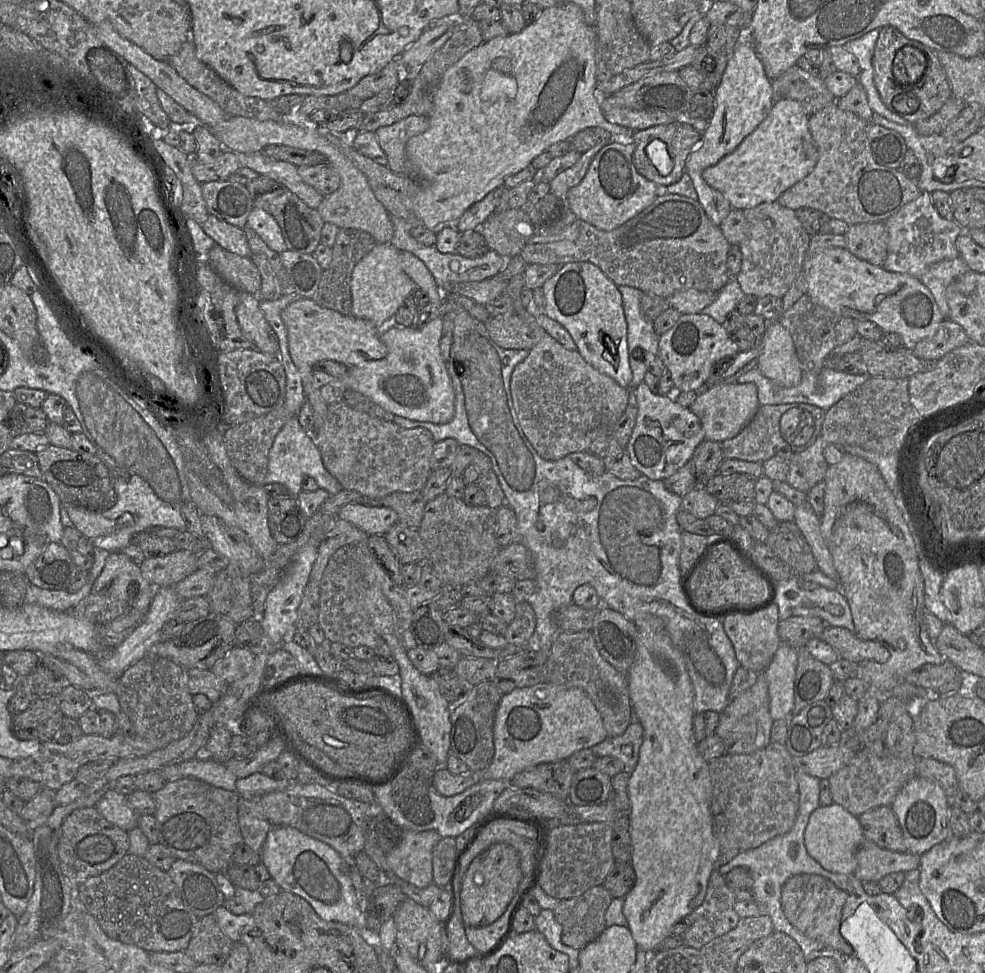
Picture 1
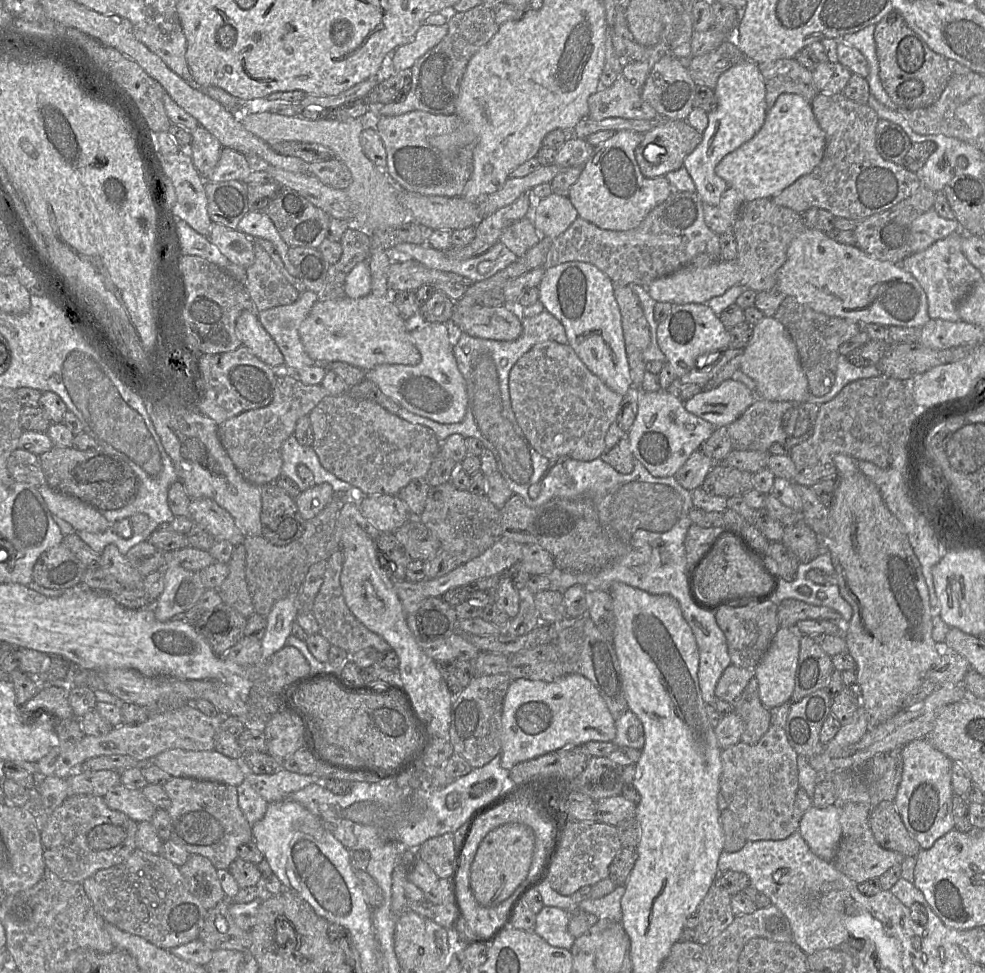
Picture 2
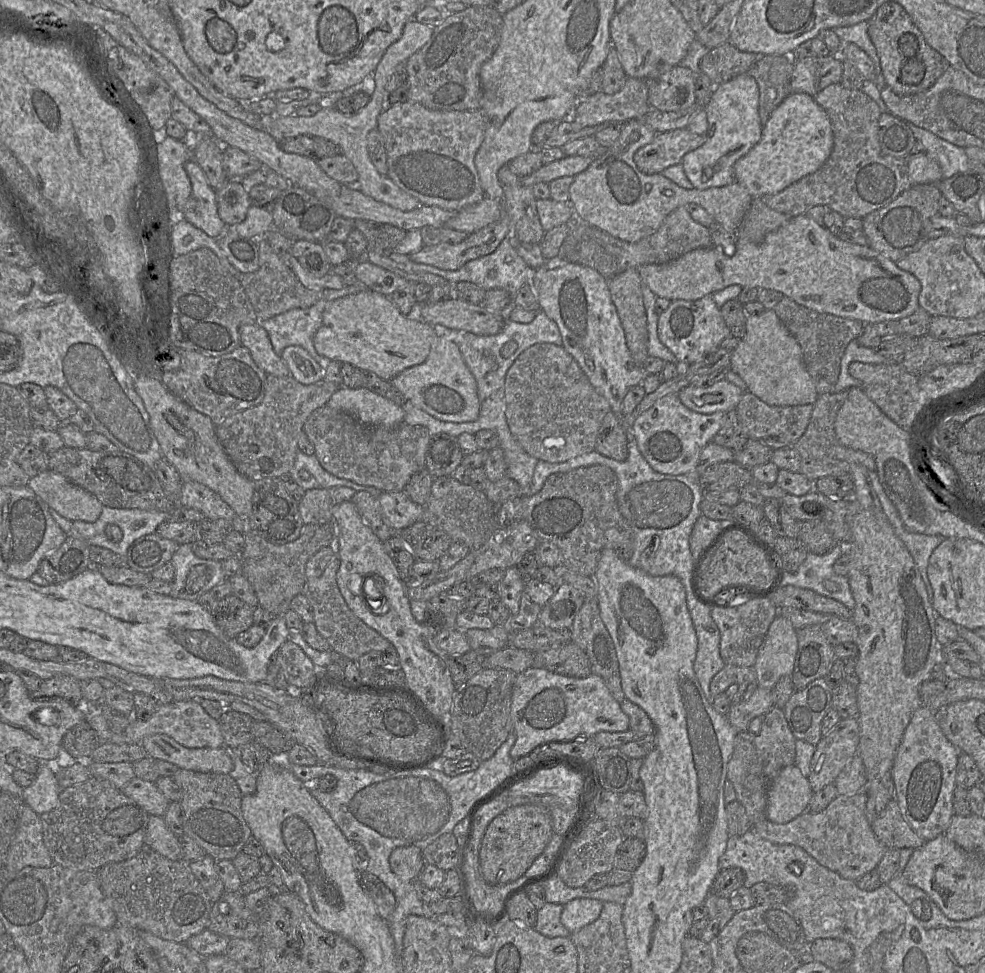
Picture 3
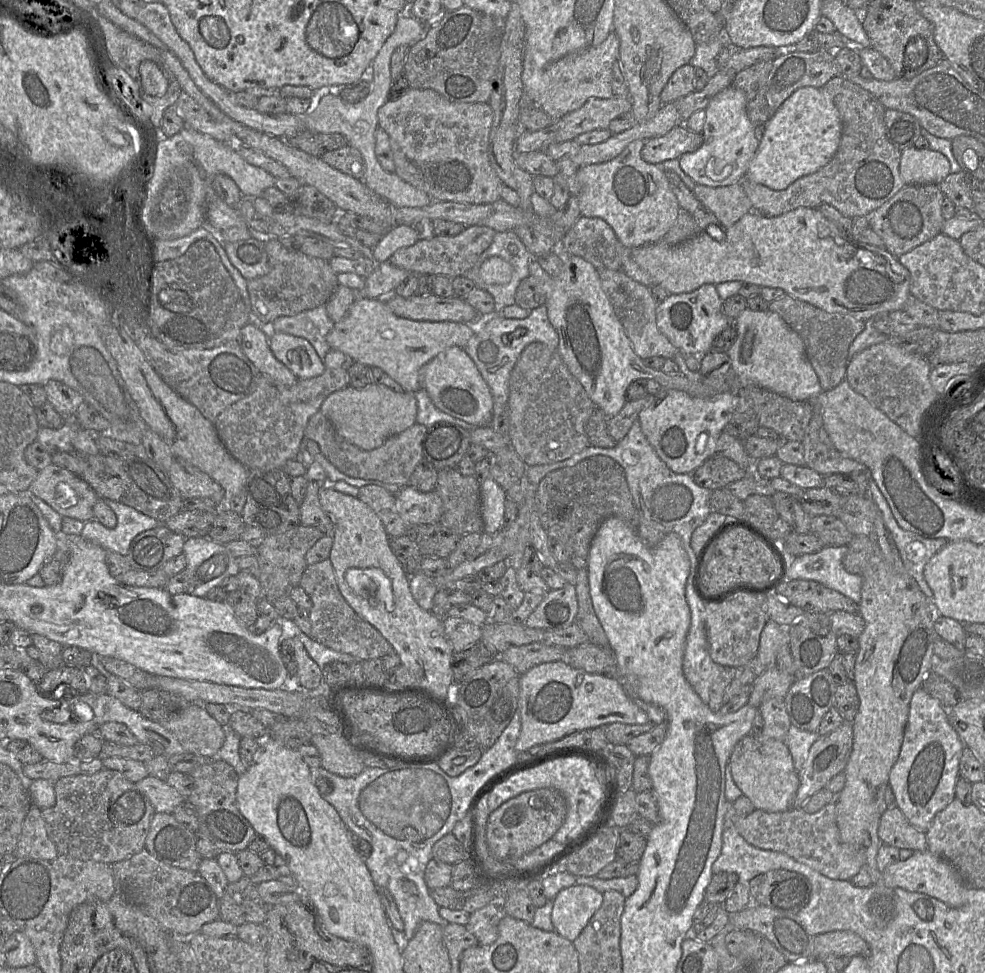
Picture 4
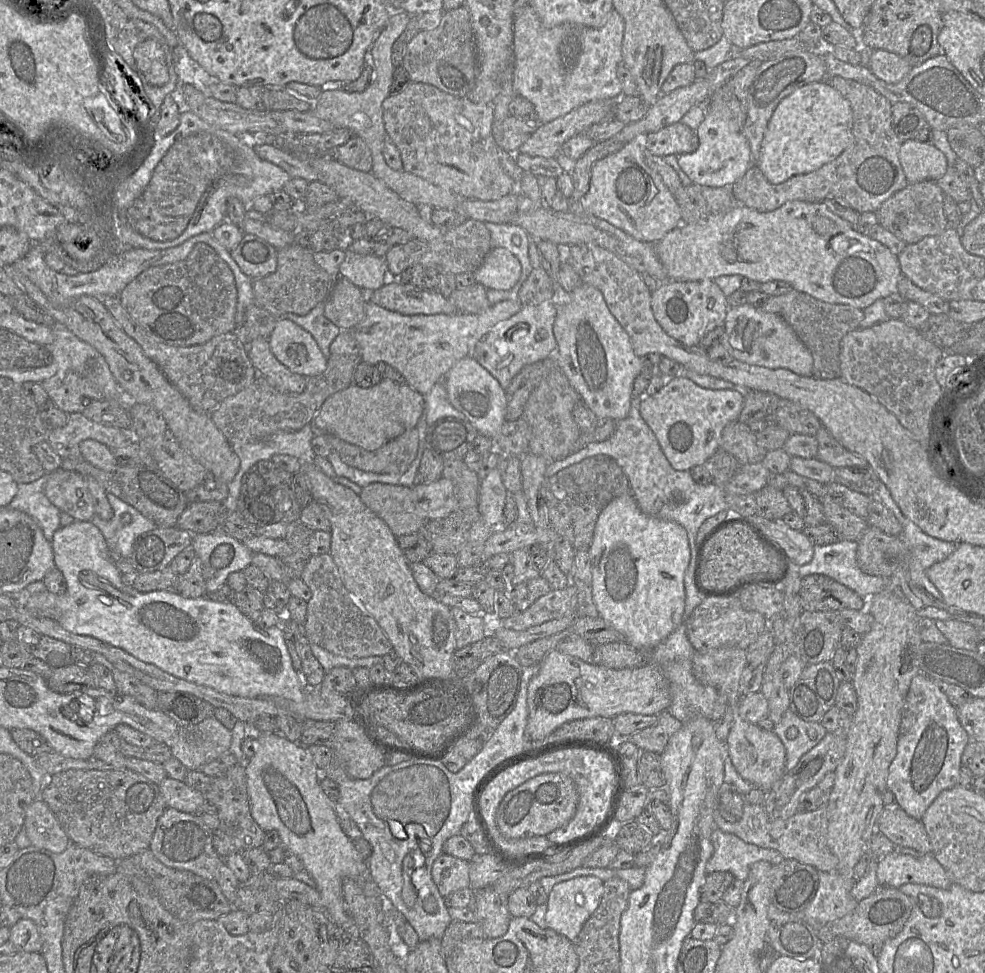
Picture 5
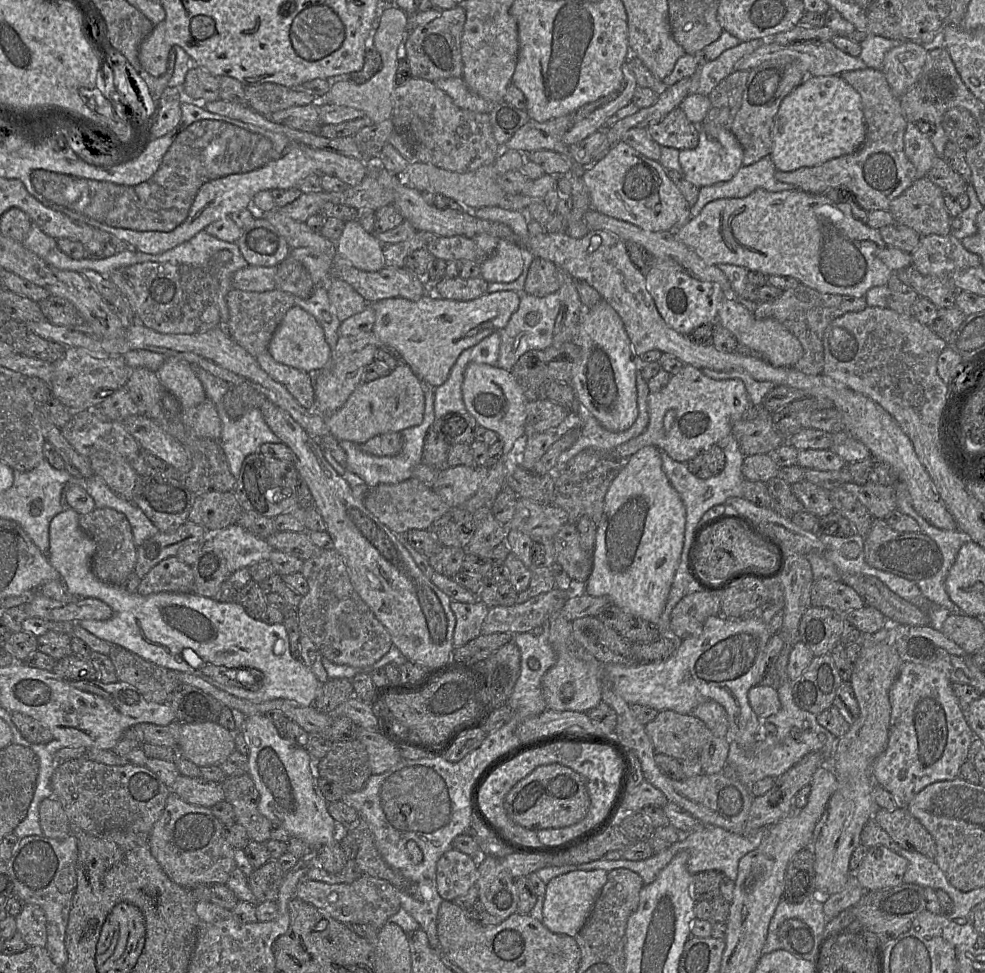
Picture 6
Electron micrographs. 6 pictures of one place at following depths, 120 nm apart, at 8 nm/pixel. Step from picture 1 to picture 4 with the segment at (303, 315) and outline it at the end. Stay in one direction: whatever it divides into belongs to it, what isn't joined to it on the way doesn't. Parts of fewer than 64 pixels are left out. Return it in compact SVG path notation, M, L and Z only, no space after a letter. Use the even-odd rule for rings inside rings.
M359 296L344 318L334 324L326 340L331 349L344 353L353 362L382 369L404 392L415 393L421 389L420 369L449 347L465 347L477 326L460 322L416 321L398 317L385 301Z

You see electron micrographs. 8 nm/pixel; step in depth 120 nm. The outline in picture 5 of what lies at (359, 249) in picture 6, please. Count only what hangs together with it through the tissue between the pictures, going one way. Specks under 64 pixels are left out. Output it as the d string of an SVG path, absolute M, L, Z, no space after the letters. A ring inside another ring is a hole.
M345 249L345 260L340 264L339 276L347 278L364 292L372 292L389 279L384 257L360 255Z

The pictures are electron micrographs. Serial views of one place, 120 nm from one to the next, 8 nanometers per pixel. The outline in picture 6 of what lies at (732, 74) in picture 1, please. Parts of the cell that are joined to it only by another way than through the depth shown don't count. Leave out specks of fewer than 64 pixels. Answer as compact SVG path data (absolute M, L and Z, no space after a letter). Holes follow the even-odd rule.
M715 124L697 125L699 127L699 143L694 149L680 150L679 163L686 180L701 188L734 177L743 166L743 148L734 134Z

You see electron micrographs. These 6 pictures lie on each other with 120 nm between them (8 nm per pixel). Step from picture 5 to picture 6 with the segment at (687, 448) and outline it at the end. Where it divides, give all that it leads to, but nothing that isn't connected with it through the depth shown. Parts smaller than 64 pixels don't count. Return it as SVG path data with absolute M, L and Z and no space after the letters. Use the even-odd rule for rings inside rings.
M685 364L679 372L672 375L668 384L661 391L656 393L650 392L647 402L649 424L644 433L617 446L609 454L602 454L594 449L583 450L570 459L565 467L575 474L586 473L594 469L603 457L626 460L641 448L649 445L656 446L661 451L665 451L677 462L687 463L703 450L707 450L727 437L731 433L732 426L737 421L745 418L751 404L745 385L740 379L716 380L706 376L702 370ZM669 411L674 412L674 421L669 428L665 428L664 419Z

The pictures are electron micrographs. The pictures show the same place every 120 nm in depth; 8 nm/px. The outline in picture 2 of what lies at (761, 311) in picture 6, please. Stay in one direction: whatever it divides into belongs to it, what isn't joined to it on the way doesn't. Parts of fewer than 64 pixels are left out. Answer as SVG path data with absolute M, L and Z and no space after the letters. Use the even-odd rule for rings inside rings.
M793 297L783 300L774 318L788 330L796 344L800 363L808 380L809 392L816 397L826 395L835 381L839 347L858 334L862 325L816 312Z

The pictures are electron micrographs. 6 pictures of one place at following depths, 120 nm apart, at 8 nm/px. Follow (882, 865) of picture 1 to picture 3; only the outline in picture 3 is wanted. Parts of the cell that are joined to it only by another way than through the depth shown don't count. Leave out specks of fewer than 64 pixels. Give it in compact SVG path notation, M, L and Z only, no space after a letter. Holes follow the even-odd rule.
M865 792L838 795L824 810L818 813L806 811L788 823L764 820L752 825L750 831L774 844L799 846L822 866L853 881L875 870L888 849L875 836L866 817Z

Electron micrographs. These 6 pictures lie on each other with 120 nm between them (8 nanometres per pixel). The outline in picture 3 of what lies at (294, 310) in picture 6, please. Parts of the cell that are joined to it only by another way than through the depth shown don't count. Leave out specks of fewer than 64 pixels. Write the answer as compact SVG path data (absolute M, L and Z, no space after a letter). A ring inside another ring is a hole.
M288 346L281 353L290 375L303 385L310 385L325 378L325 370L300 346Z

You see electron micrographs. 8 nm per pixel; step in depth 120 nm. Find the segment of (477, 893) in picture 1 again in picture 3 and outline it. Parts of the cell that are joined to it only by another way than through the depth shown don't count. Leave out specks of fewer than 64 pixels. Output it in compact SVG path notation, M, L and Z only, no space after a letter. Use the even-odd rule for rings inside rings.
M533 804L511 806L488 825L480 846L480 873L490 885L513 882L523 876L544 851L554 834L552 821L544 807Z

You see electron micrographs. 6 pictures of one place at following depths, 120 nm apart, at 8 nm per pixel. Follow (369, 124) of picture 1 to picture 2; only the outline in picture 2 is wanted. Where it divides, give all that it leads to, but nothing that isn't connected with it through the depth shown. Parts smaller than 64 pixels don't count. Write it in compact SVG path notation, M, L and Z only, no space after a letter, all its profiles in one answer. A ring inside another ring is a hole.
M483 5L455 13L446 24L448 31L445 37L413 64L410 70L410 90L405 99L374 106L379 116L397 116L415 110L444 115L455 113L460 83L469 60L490 41L499 26L492 17L492 11Z

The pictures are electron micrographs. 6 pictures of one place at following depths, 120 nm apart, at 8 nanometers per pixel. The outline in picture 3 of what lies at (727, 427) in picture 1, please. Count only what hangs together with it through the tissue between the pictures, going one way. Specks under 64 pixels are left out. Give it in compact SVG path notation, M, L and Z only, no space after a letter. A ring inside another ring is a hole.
M724 379L709 387L687 386L678 393L678 397L690 410L712 414L736 409L743 393L739 387Z

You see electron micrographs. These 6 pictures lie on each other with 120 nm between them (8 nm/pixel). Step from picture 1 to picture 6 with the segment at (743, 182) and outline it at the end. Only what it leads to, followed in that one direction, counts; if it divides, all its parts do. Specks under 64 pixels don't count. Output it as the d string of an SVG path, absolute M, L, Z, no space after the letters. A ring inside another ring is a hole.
M807 76L781 102L772 126L771 159L778 171L821 165L857 151L865 140L859 93L841 76Z

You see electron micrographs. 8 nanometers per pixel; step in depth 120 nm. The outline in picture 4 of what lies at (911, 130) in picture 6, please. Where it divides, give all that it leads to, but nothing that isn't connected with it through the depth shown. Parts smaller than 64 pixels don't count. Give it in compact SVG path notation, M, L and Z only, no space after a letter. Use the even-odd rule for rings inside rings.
M909 147L901 152L900 176L907 185L939 184L950 174L950 163L940 152Z

